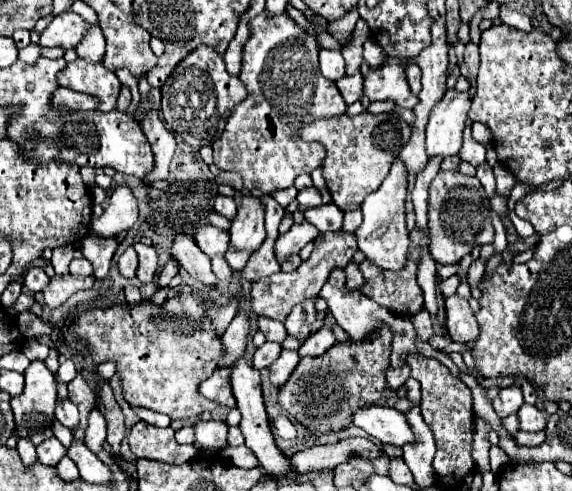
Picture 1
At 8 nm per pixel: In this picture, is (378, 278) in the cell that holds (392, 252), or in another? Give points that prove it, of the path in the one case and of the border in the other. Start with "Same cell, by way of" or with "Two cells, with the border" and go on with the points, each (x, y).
Two cells, with the border (367, 258), (369, 262), (375, 263), (380, 269), (401, 271), (404, 269), (405, 264), (407, 264), (409, 257), (410, 234)

